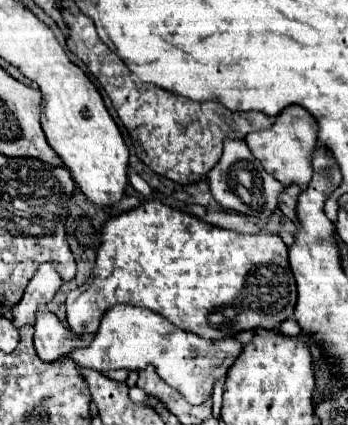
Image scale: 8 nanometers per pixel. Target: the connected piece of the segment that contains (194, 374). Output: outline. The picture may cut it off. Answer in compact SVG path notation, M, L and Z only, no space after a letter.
M117 304L105 312L99 332L95 334L89 348L75 350L73 362L81 368L93 368L99 372L107 370L143 370L147 366L155 366L157 374L189 404L203 404L211 398L213 388L221 376L227 374L227 368L241 352L243 344L235 338L221 338L221 340L205 340L189 330L183 330L171 324L167 318L139 306Z

